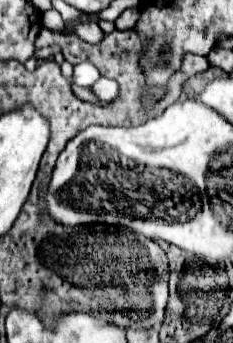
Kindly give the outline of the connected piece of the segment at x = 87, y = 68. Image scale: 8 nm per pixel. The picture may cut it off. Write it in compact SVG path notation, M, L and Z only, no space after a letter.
M81 62L81 64L75 66L73 82L75 82L77 86L93 86L99 78L101 78L101 74L97 72L97 66L95 66L95 64Z

